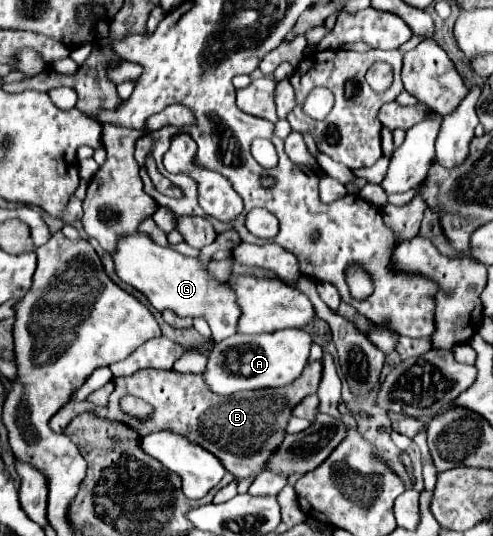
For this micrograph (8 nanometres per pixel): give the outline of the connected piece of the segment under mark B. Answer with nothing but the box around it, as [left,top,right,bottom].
[50,361,322,479]

